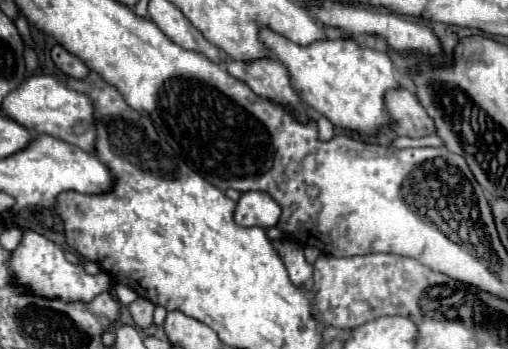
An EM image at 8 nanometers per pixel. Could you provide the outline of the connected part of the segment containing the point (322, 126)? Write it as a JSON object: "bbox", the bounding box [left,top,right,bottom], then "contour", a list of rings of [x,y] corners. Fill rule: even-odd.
{"bbox":[315,115,335,141],"contour":[[[315,115],[315,119],[317,119],[317,129],[319,129],[319,139],[331,141],[335,137],[335,127],[331,125],[331,121],[325,119],[323,115]]]}

